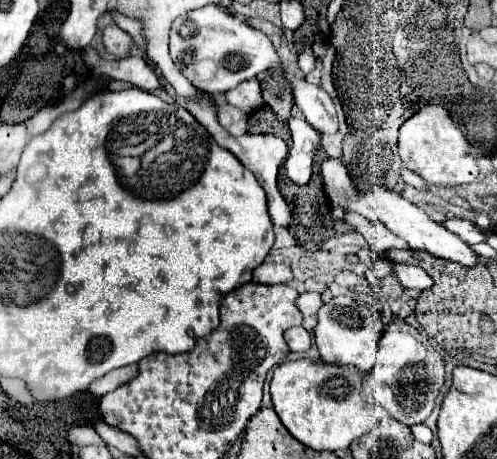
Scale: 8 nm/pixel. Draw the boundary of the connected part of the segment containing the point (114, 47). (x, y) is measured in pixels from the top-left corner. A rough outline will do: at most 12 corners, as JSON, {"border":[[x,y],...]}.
{"border":[[116,26],[104,30],[104,46],[110,54],[124,58],[132,38]]}

